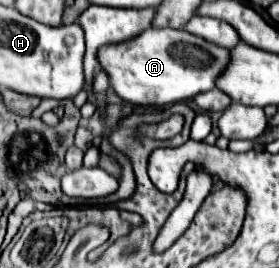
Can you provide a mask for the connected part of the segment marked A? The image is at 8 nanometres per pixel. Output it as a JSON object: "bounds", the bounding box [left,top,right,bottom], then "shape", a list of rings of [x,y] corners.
{"bounds":[98,28,230,106],"shape":[[[150,28],[134,38],[134,42],[102,46],[102,50],[98,50],[100,68],[108,74],[114,92],[122,100],[138,106],[174,104],[212,90],[228,60],[230,50],[210,44],[186,30],[174,28]]]}

